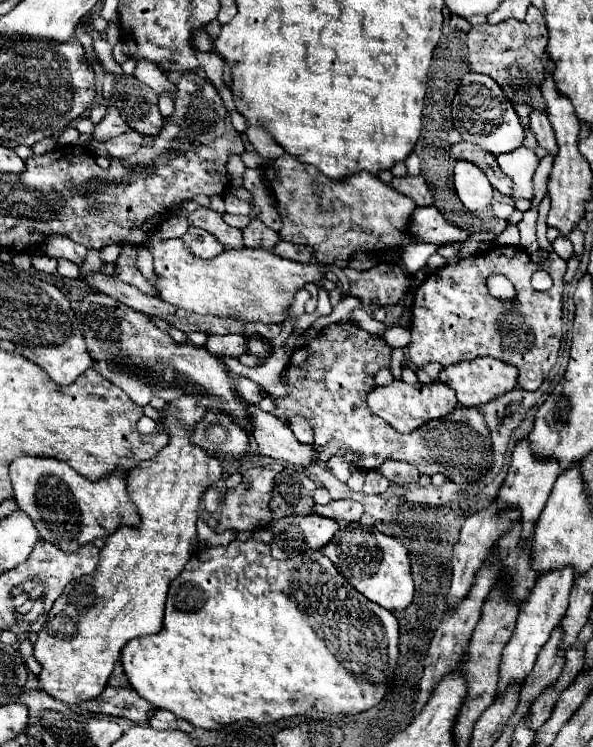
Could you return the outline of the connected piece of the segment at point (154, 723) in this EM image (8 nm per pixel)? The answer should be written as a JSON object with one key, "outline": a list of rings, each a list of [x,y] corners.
{"outline":[[[157,709],[149,719],[149,725],[155,729],[175,729],[177,727],[175,723],[177,723],[177,717],[171,711],[163,711],[163,709]]]}

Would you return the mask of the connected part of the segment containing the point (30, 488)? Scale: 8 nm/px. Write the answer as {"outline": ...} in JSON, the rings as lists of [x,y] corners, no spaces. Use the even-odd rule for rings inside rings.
{"outline":[[[31,455],[17,457],[9,467],[19,509],[35,521],[41,539],[59,545],[63,551],[75,551],[79,545],[109,537],[119,525],[139,525],[135,505],[131,505],[125,491],[127,475],[127,469],[115,469],[103,479],[89,481],[67,461]]]}

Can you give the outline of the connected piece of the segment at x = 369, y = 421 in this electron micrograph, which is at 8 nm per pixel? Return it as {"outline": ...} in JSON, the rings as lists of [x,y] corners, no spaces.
{"outline":[[[335,323],[309,340],[304,364],[289,365],[279,383],[287,389],[285,397],[273,397],[275,417],[305,417],[315,433],[313,447],[317,461],[327,463],[331,457],[343,457],[359,469],[375,469],[383,459],[399,459],[413,463],[421,473],[443,473],[455,483],[471,483],[483,477],[491,467],[491,437],[483,415],[471,409],[455,409],[453,413],[429,421],[411,433],[395,431],[387,421],[371,413],[367,393],[373,389],[375,373],[389,365],[391,347],[381,337],[373,337],[355,323]]]}

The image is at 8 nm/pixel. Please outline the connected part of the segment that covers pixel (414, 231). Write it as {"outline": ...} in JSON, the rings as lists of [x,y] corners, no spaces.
{"outline":[[[433,205],[415,209],[409,223],[409,233],[415,243],[453,243],[465,241],[469,237],[467,231],[447,223]]]}

